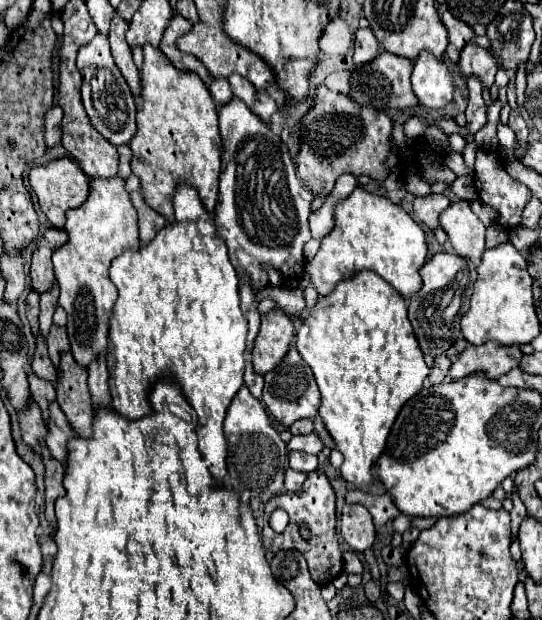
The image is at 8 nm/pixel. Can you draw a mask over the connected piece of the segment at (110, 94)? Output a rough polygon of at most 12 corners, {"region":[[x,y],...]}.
{"region":[[98,32],[80,46],[82,102],[114,146],[136,134],[130,86]]}

